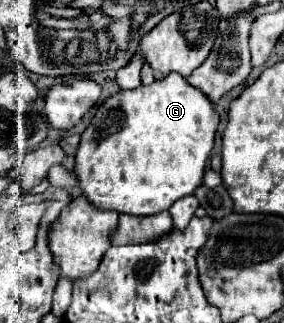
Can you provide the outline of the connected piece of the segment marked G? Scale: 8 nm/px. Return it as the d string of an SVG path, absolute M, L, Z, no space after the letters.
M177 72L163 80L155 80L149 86L121 90L99 106L91 124L81 134L73 166L79 188L99 210L115 210L131 216L151 216L169 210L179 196L189 196L201 186L205 162L213 150L217 124L219 116L215 114L211 100L207 100L197 88L191 88Z

